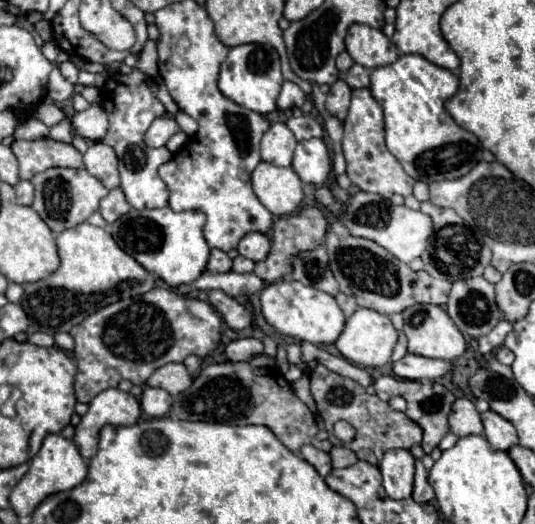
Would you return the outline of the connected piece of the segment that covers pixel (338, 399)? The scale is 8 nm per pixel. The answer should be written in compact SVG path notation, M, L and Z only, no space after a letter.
M318 364L314 368L314 372L310 374L310 386L312 386L312 396L316 400L316 406L320 410L320 416L326 424L326 432L328 432L328 440L338 446L342 444L334 434L332 434L332 426L338 420L346 420L348 424L352 424L356 428L356 438L346 444L360 460L366 460L374 466L380 464L380 458L386 450L390 448L404 448L410 450L414 444L422 442L422 430L416 422L412 422L404 412L396 412L388 406L388 402L382 402L378 396L372 396L366 392L364 386L356 384L350 378L344 378L332 370L328 370L326 366Z

